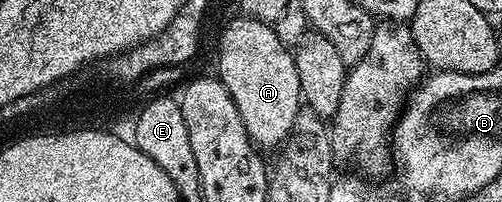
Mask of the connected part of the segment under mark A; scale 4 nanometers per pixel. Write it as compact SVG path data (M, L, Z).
M238 16L223 30L219 38L219 71L217 77L225 84L227 91L237 104L237 112L241 112L241 120L247 125L247 132L256 147L282 147L283 141L293 128L293 120L301 109L301 95L297 80L297 64L295 55L277 36L274 25L262 22L259 18Z

